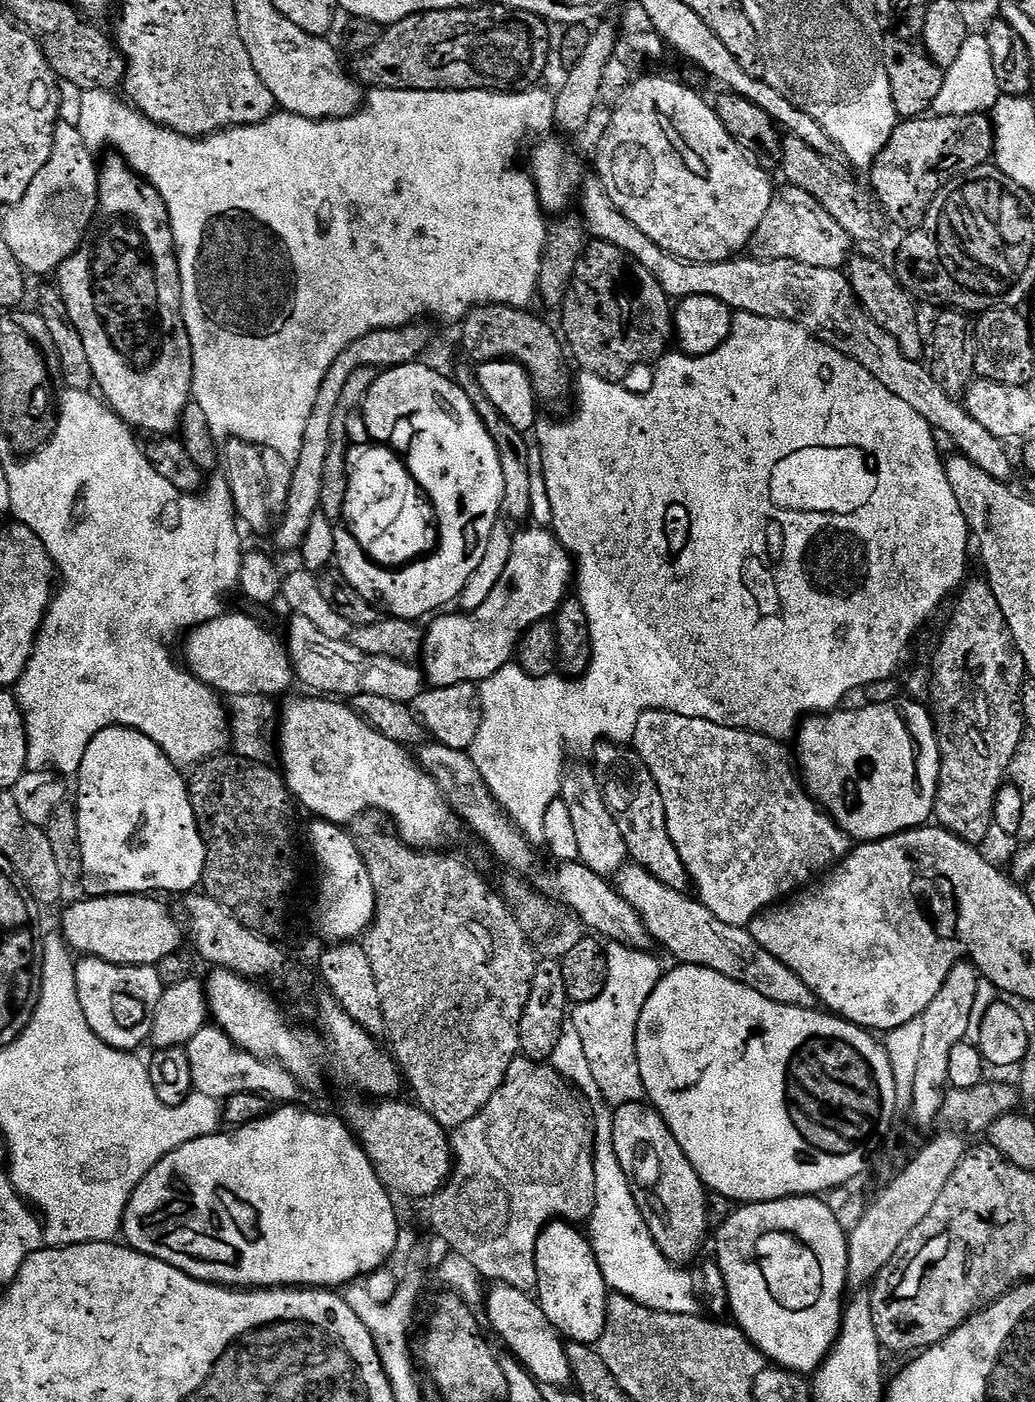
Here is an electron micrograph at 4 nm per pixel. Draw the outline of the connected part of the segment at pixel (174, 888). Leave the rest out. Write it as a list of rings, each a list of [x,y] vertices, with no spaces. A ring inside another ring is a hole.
[[[107,728],[86,746],[78,773],[80,785],[74,788],[74,803],[84,867],[82,885],[89,897],[164,894],[160,892],[188,894],[201,887],[208,852],[192,809],[188,784],[180,776],[183,776],[181,769],[166,758],[164,751],[146,734],[133,728]]]

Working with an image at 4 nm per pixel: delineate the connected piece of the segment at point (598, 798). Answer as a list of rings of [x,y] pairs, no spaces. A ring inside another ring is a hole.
[[[576,764],[573,768],[571,765],[564,773],[559,799],[566,802],[570,818],[574,818],[574,838],[578,838],[579,863],[590,866],[590,870],[594,870],[594,874],[599,876],[615,877],[629,863],[630,857],[626,838],[622,838],[618,831],[618,822],[614,822],[606,806],[595,771],[589,765],[588,768],[584,764]]]

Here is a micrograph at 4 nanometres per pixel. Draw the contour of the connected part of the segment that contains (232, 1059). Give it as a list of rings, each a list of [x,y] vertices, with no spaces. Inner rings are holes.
[[[206,1026],[190,1038],[186,1045],[190,1058],[190,1078],[197,1092],[218,1101],[229,1100],[234,1094],[258,1094],[272,1102],[296,1102],[302,1086],[280,1064],[259,1060],[254,1054],[239,1048],[227,1033],[215,1026]],[[280,1100],[280,1101],[276,1101]]]

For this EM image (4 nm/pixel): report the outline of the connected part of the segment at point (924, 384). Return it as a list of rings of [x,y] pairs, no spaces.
[[[599,179],[592,181],[584,188],[580,196],[579,215],[584,227],[595,239],[605,240],[618,250],[630,254],[643,268],[662,286],[662,290],[670,298],[686,296],[705,296],[718,298],[733,313],[745,312],[758,314],[766,318],[789,320],[808,331],[808,335],[816,336],[826,346],[854,358],[890,394],[898,394],[902,402],[908,403],[937,433],[949,436],[957,444],[959,455],[973,460],[979,468],[986,470],[995,480],[1007,481],[1012,472],[1012,464],[1008,461],[1005,445],[986,426],[974,422],[967,408],[959,399],[948,395],[938,382],[934,382],[931,371],[921,361],[906,358],[898,346],[898,342],[886,330],[878,326],[870,318],[870,314],[861,306],[860,301],[852,293],[852,283],[843,271],[834,268],[806,266],[793,260],[753,260],[751,258],[733,258],[707,264],[706,262],[689,262],[672,256],[662,246],[654,246],[634,222],[630,222],[616,207],[614,202],[604,193]]]

